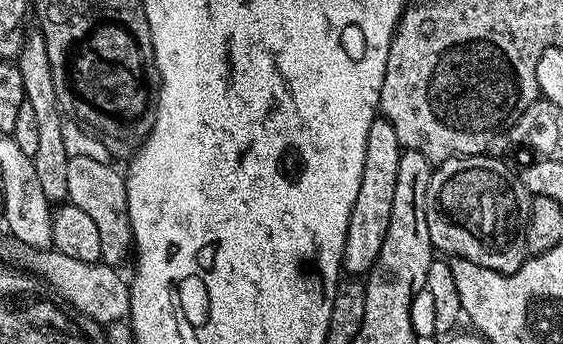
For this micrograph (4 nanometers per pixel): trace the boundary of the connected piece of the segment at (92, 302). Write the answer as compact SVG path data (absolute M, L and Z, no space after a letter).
M24 248L19 252L21 260L24 261L23 269L33 276L39 276L49 290L59 295L67 305L80 314L101 324L123 322L127 319L130 308L129 283L119 274L121 271L117 267L109 266L103 261L90 263L74 260L74 256L66 256L55 248Z

